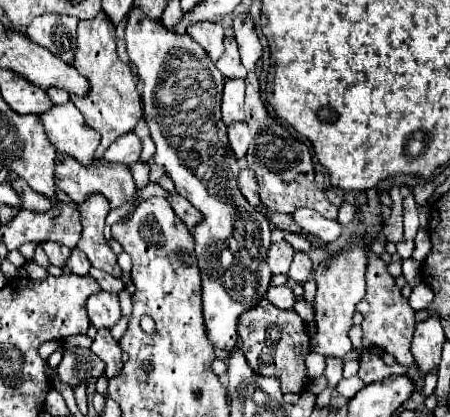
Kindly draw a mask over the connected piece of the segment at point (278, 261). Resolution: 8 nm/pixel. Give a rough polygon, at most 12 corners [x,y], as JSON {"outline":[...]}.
{"outline":[[285,240],[271,244],[267,264],[287,274],[295,250]]}

